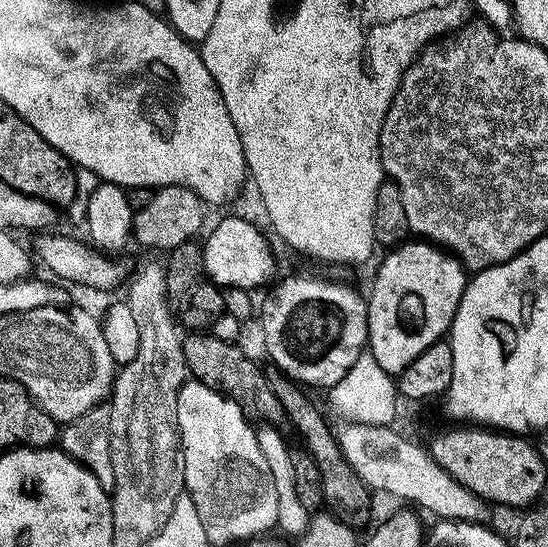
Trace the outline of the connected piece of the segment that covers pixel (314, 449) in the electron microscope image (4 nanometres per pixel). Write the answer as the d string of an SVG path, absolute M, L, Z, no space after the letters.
M282 373L272 374L269 379L271 392L281 401L283 414L286 422L295 426L295 431L304 439L305 450L313 457L317 469L321 473L321 489L323 490L323 502L339 519L346 524L350 524L355 529L361 528L363 522L371 515L372 492L363 483L346 457L343 456L342 449L336 439L336 432L333 427L327 424L322 411L318 405L313 403L304 393L304 388L295 383Z

